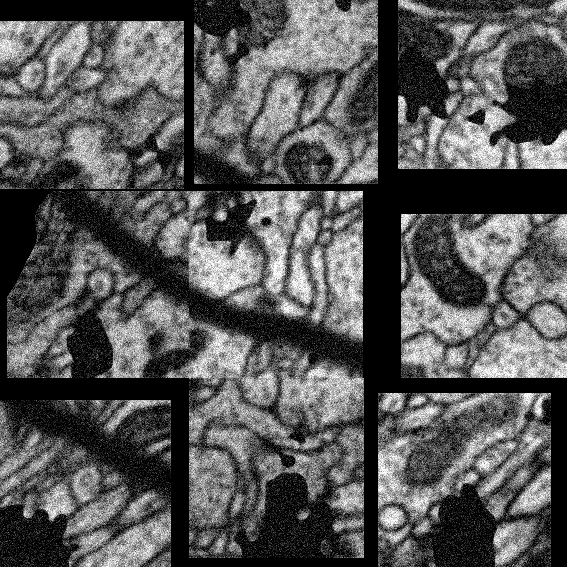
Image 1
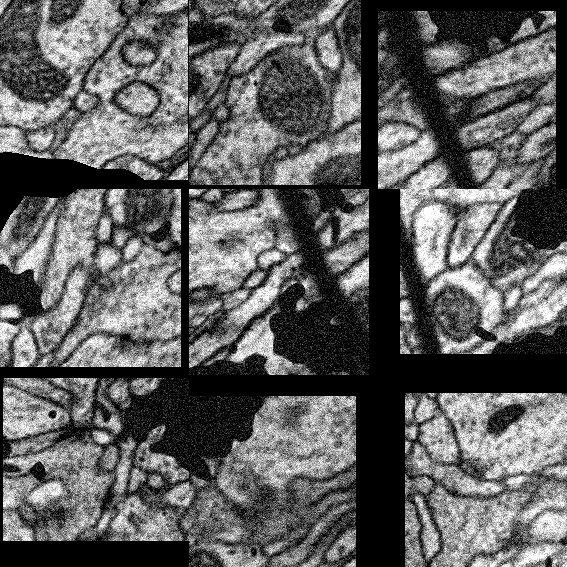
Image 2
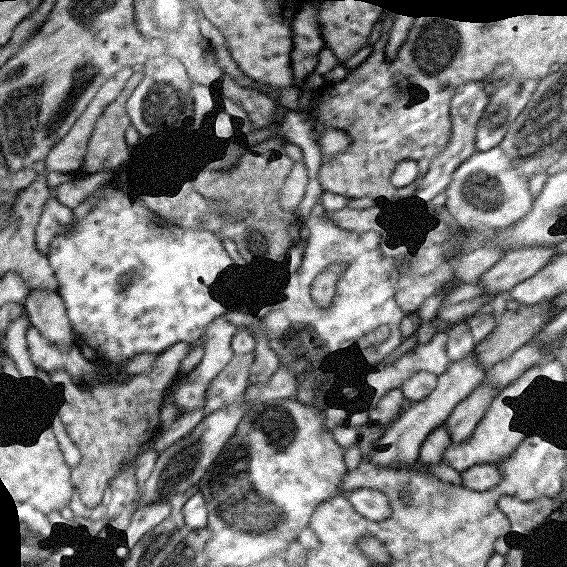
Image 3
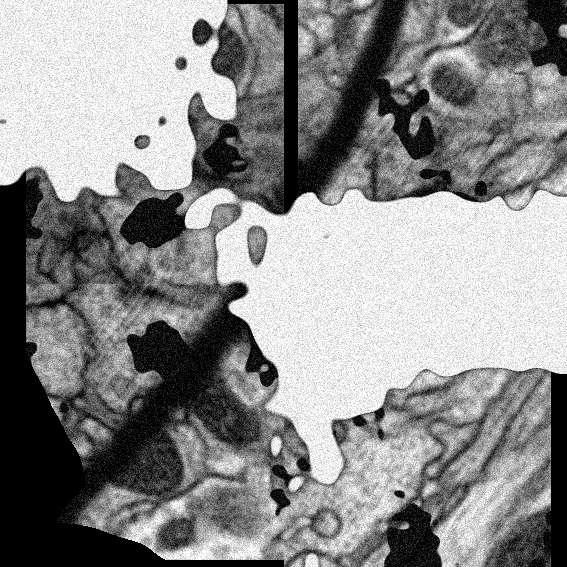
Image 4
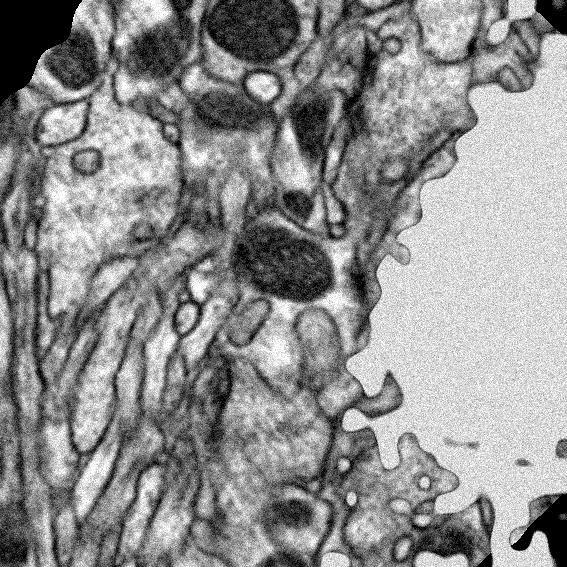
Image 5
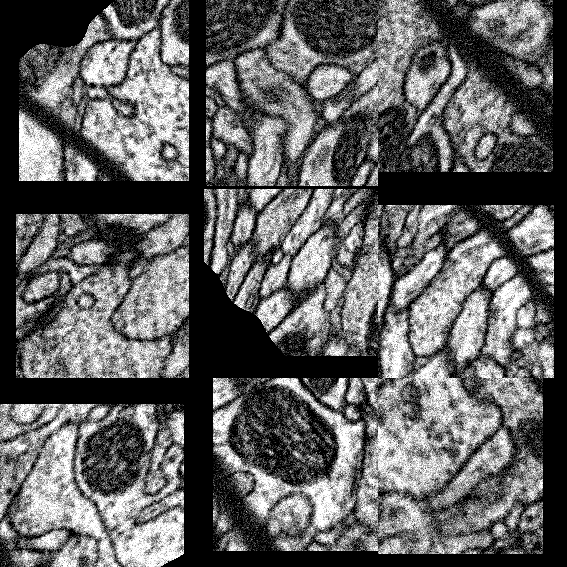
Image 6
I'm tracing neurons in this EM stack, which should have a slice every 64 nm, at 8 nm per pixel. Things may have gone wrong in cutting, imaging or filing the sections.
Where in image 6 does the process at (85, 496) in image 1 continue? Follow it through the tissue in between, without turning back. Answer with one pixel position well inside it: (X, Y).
(525, 318)

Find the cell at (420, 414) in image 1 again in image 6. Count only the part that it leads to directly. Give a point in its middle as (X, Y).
(412, 283)

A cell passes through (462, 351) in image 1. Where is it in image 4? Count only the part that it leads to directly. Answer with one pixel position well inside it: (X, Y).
(259, 479)

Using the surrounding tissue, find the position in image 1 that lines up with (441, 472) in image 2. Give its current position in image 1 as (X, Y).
(256, 415)

